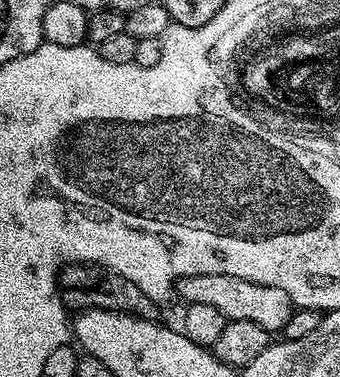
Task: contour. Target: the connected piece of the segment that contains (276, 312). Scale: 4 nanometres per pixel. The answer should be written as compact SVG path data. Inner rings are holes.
M222 273L186 277L175 284L174 291L184 298L185 304L211 305L213 309L219 309L228 320L254 321L254 325L262 325L262 329L266 329L269 333L283 332L284 326L290 321L294 312L290 293L285 293L283 289L274 289L274 285L251 283Z

